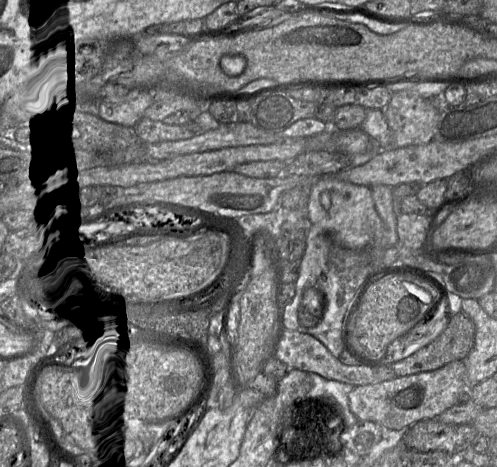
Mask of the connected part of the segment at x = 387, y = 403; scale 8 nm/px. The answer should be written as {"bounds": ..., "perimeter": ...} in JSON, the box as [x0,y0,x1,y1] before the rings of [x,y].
{"bounds":[348,360,465,430],"perimeter":[[[456,360],[435,370],[397,376],[375,384],[354,386],[348,398],[350,408],[358,420],[376,422],[385,430],[406,430],[418,421],[437,418],[446,409],[458,403],[460,392],[465,385],[465,362]]]}

